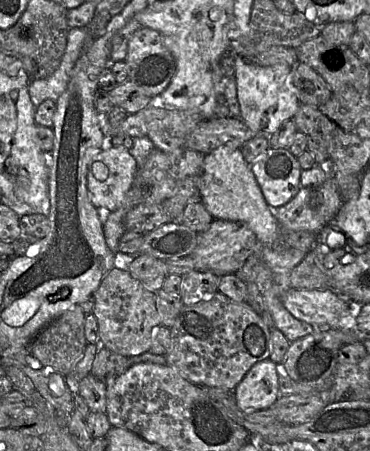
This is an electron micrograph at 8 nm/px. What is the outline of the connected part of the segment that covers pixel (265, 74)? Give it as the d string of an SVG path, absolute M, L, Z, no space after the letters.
M237 56L234 62L237 96L240 106L240 119L258 135L272 135L285 121L296 114L300 102L292 82L293 67L279 63L260 66Z

